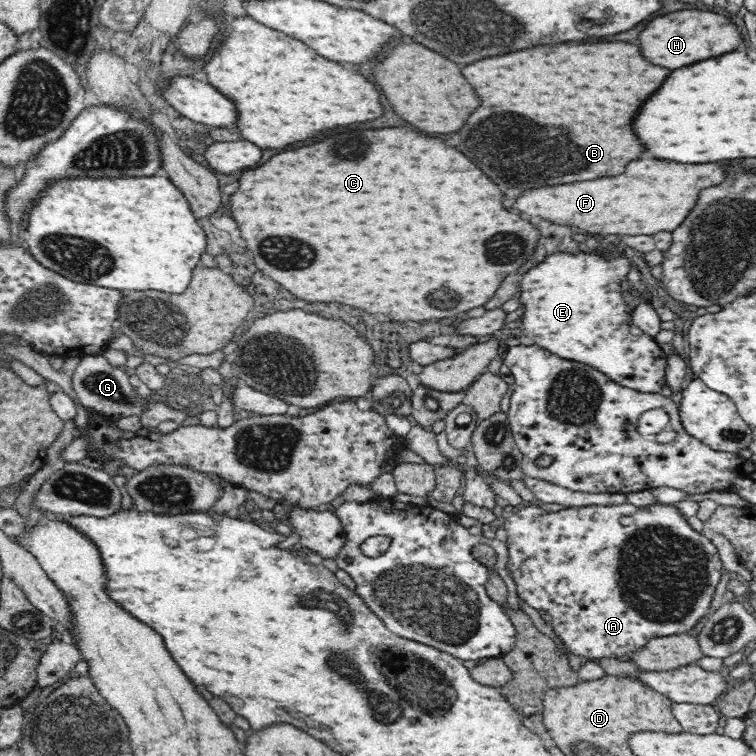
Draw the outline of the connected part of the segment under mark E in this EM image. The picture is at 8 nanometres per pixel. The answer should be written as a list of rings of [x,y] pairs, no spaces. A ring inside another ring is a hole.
[[[582,246],[578,254],[554,252],[544,262],[528,269],[521,280],[520,303],[524,305],[523,335],[560,358],[581,362],[606,375],[620,386],[642,393],[660,393],[665,382],[666,353],[650,335],[642,332],[632,320],[622,298],[620,281],[631,271],[630,260],[621,249],[590,251]]]

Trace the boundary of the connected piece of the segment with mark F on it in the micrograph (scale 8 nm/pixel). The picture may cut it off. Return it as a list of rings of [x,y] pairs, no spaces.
[[[634,160],[626,172],[614,178],[596,178],[594,182],[574,182],[562,186],[544,186],[524,192],[512,208],[530,216],[574,228],[595,237],[600,235],[654,236],[658,232],[674,232],[694,210],[702,189],[718,186],[728,178],[726,166],[704,164],[684,166],[664,160]]]

